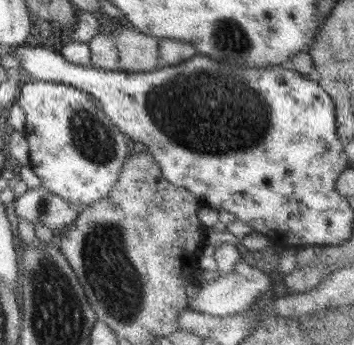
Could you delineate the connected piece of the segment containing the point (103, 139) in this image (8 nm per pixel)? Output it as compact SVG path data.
M26 78L20 84L17 96L17 103L26 115L23 134L29 143L29 166L41 180L40 187L69 202L77 213L95 205L95 202L107 199L119 180L123 161L133 151L133 142L119 131L91 95L74 86Z

